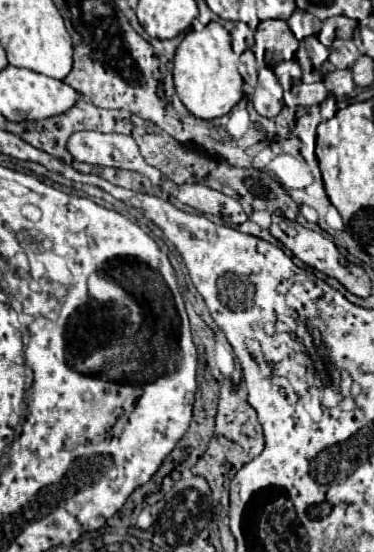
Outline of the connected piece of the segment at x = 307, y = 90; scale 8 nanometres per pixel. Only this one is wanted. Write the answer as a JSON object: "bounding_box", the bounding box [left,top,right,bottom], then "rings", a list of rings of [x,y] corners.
{"bounding_box":[292,81,328,106],"rings":[[[322,81],[314,82],[314,84],[300,82],[292,88],[292,96],[298,106],[314,106],[314,104],[320,104],[328,96],[328,92]]]}

